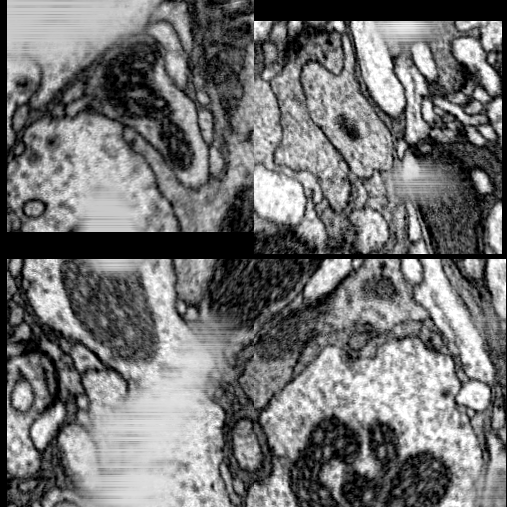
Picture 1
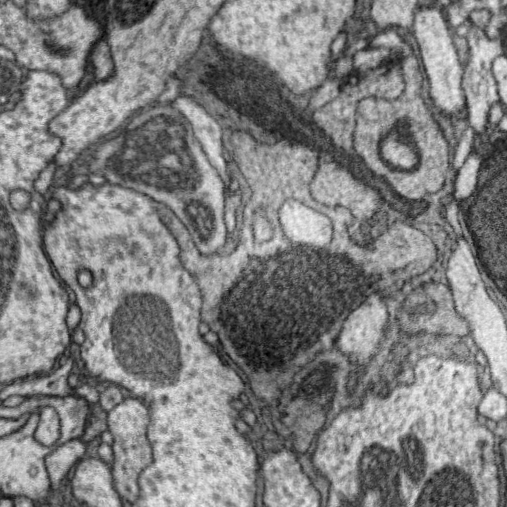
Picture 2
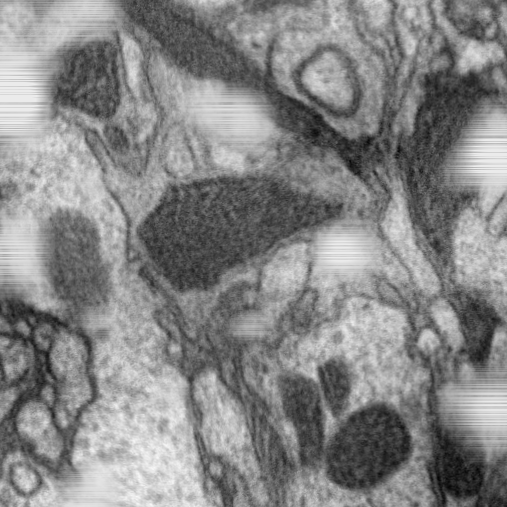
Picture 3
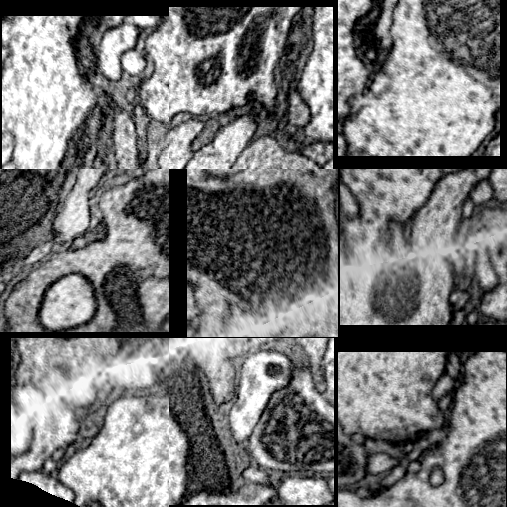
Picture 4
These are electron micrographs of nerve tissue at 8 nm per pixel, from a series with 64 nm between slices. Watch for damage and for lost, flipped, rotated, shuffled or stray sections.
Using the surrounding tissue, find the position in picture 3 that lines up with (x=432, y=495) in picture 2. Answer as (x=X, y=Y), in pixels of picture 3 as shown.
(x=356, y=436)

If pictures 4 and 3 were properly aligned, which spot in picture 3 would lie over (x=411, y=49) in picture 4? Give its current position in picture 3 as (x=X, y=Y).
(x=192, y=503)

